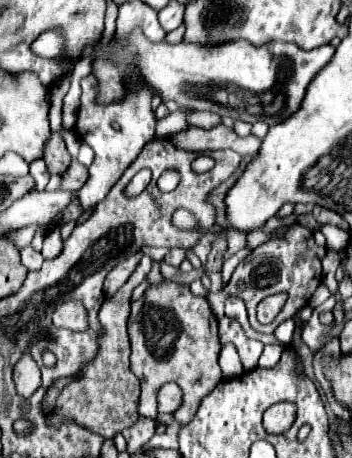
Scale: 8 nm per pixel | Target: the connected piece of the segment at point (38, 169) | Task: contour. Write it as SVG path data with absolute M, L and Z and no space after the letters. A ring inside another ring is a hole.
M40 159L40 161L34 161L30 163L30 175L36 179L36 189L38 191L44 191L44 187L48 185L48 179L50 179L50 173L46 169L46 163Z

